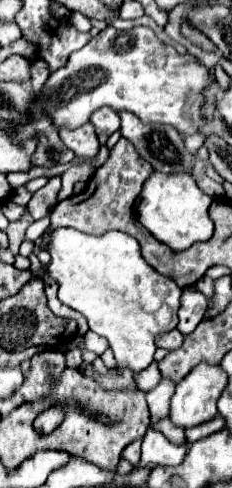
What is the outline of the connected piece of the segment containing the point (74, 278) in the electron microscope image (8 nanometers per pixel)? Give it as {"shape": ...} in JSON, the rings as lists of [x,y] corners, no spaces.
{"shape":[[[56,229],[50,235],[52,257],[48,275],[58,281],[58,299],[88,319],[90,331],[108,339],[120,369],[142,371],[154,361],[154,337],[176,327],[182,289],[142,259],[140,245],[122,231],[84,235],[74,229]]]}

